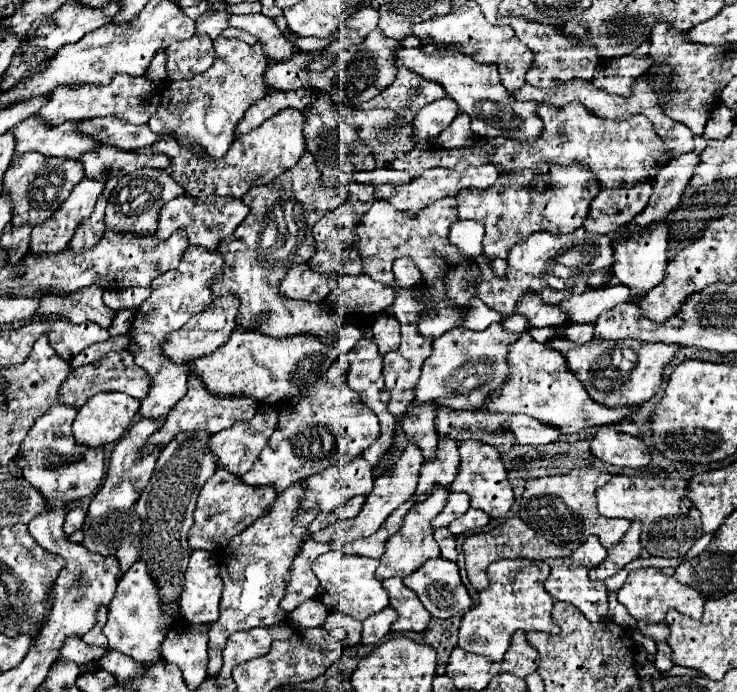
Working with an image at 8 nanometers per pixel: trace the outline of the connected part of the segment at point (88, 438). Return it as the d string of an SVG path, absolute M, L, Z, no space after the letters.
M99 392L97 396L89 398L73 420L73 436L75 436L77 444L85 444L85 446L95 448L95 446L103 446L107 442L119 440L127 432L127 428L140 406L140 400L127 394L121 394L121 392Z

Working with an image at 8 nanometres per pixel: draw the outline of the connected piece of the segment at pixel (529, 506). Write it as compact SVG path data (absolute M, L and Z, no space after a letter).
M583 468L583 470L571 470L569 474L561 476L545 476L529 480L521 498L521 510L519 516L529 524L535 532L541 532L549 542L553 544L581 544L591 534L595 534L601 544L609 550L615 546L623 534L629 530L631 520L609 520L597 512L597 500L595 490L611 480L609 472L599 472L595 468Z

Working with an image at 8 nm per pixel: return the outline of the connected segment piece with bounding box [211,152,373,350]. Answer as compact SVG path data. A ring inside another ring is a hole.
M305 152L299 162L289 168L285 174L281 174L277 180L265 186L253 186L245 196L243 202L249 206L249 216L237 226L237 232L229 236L229 240L221 240L219 250L223 254L225 266L223 266L223 280L219 284L213 284L211 290L215 296L223 294L235 294L241 300L237 322L243 328L255 328L263 334L281 338L291 334L317 334L323 340L335 338L341 324L359 324L365 338L355 346L355 350L367 348L373 344L371 328L368 316L354 316L354 319L345 320L345 316L327 314L327 310L319 304L301 302L301 300L289 300L281 296L279 284L287 276L289 268L301 262L307 262L313 252L317 252L315 240L313 240L313 224L325 216L325 212L331 212L337 208L337 186L325 188L321 184L321 172L317 168L317 162L313 160L313 154ZM259 312L271 312L269 320L255 326L255 318Z

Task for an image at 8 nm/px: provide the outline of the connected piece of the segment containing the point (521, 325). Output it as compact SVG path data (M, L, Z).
M513 314L508 318L503 319L501 323L510 333L521 333L530 327L527 319L518 314Z

